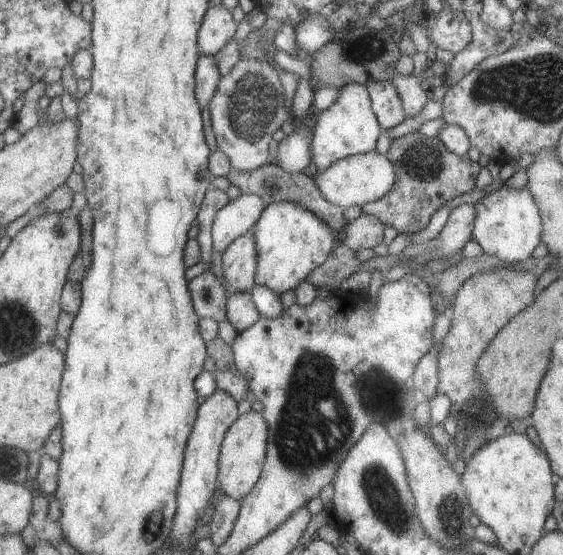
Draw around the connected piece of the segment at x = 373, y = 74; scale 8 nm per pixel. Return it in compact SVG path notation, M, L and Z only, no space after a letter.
M362 22L335 35L315 53L309 85L315 92L323 87L342 88L350 83L369 86L376 81L392 80L397 74L395 65L401 56L398 44L390 35L383 30L371 29Z

